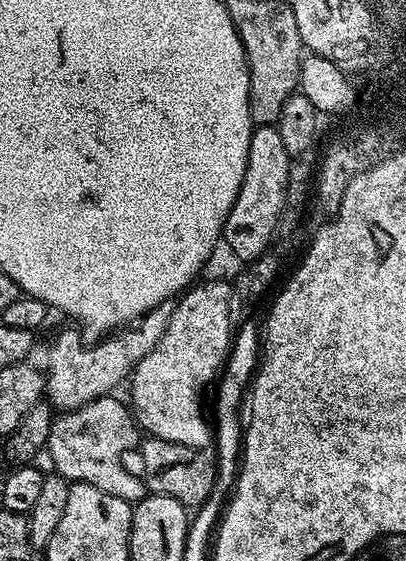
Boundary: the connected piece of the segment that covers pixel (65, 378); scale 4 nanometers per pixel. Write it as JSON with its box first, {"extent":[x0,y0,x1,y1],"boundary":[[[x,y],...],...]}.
{"extent":[45,300,173,410],"boundary":[[[164,300],[162,304],[146,312],[132,326],[122,327],[120,330],[98,339],[96,342],[89,342],[93,343],[89,345],[85,345],[81,341],[82,333],[80,331],[77,331],[78,333],[59,333],[57,336],[57,345],[49,352],[49,368],[47,367],[47,371],[45,372],[45,392],[47,393],[48,403],[52,404],[54,409],[57,410],[72,410],[74,408],[81,408],[87,402],[91,402],[100,396],[116,393],[118,391],[116,388],[124,380],[126,383],[132,377],[133,370],[137,367],[140,360],[147,354],[151,354],[151,350],[155,350],[159,338],[163,338],[163,334],[167,330],[167,322],[171,322],[173,305],[173,300]]]}

